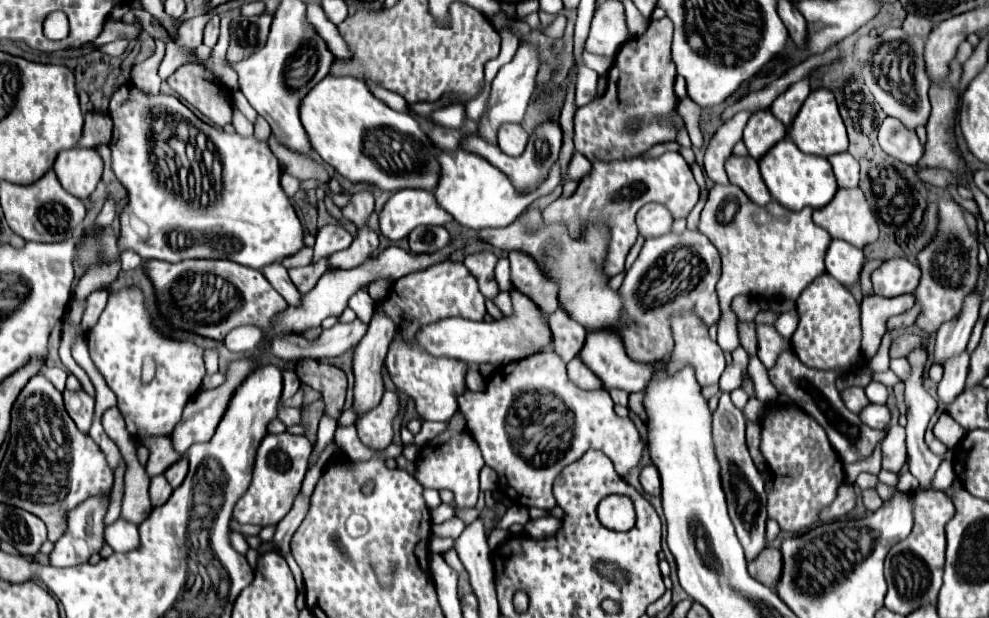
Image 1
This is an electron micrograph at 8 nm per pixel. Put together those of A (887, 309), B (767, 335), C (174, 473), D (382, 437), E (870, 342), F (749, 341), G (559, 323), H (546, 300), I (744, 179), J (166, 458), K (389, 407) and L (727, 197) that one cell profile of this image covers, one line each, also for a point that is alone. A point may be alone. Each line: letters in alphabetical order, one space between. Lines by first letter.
A E
B
C
D K
F
G
H
I
J
L

